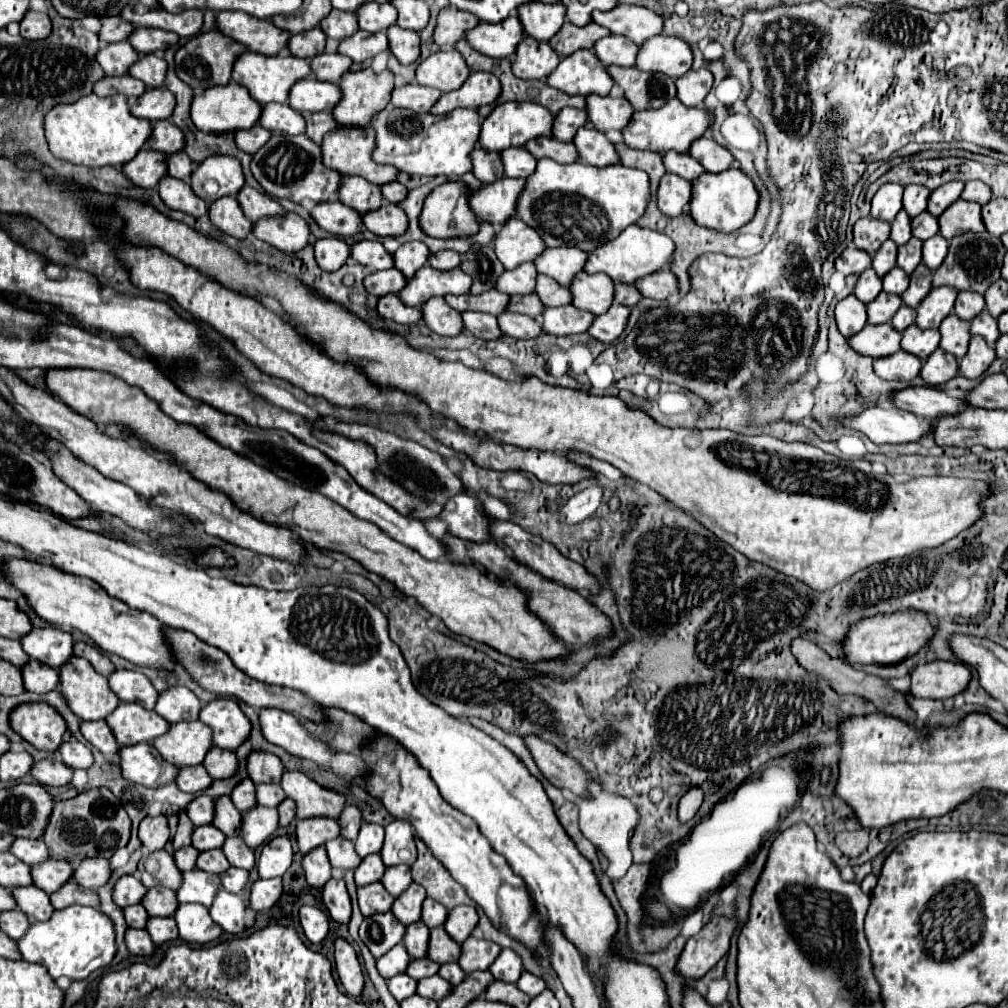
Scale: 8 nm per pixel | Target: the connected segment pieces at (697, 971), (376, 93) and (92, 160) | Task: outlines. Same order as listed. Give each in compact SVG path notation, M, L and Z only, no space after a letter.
M713 917L703 931L687 939L681 957L675 963L675 973L685 981L701 979L727 951L735 929L733 919Z
M371 69L349 71L339 81L341 101L331 109L331 115L343 127L365 127L373 113L387 107L393 87L393 75L387 69L383 73L373 73Z
M91 93L73 103L57 103L53 109L45 113L43 127L49 149L55 157L85 167L119 167L131 161L143 147L151 131L151 121L133 117L129 113L125 95L99 97Z

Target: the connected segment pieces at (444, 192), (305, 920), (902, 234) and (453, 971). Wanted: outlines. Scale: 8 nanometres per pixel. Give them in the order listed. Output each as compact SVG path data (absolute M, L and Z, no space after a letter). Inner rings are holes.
M447 181L435 187L421 209L419 225L429 237L449 239L477 233L479 219L473 217L467 203L469 189L461 181Z
M303 905L299 909L299 923L303 927L303 933L305 937L311 941L311 943L319 943L325 939L325 935L329 933L329 919L327 915L317 909L317 907L309 907L309 905Z
M903 209L897 213L897 217L891 223L891 239L897 245L903 245L911 239L911 217Z
M443 963L443 965L439 967L439 975L441 975L445 981L449 981L451 985L461 983L461 979L465 977L465 973L461 971L461 967L459 967L457 963Z

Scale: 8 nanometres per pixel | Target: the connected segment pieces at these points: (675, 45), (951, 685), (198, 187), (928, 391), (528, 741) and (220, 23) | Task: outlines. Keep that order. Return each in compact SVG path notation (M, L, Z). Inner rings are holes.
M655 35L639 45L635 67L641 71L661 71L669 77L681 77L691 69L693 55L689 45L679 37Z
M929 661L911 671L909 693L913 697L947 699L961 693L969 679L971 671L959 661Z
M211 155L203 159L197 169L193 169L189 185L197 197L201 197L205 203L213 203L219 197L235 195L243 187L243 171L241 163L235 157L229 155ZM207 179L215 179L219 183L219 189L215 195L207 195L203 191L203 183Z
M907 387L891 395L891 403L903 411L909 411L917 417L935 419L945 413L957 413L959 409L967 407L963 399L947 397L943 391L935 387Z
M537 735L523 737L523 743L531 751L539 771L559 789L567 789L579 797L587 797L587 773L581 769L581 765L571 759L569 755L563 755L553 743L547 743L545 739Z
M219 11L217 13L217 29L245 45L253 53L261 55L277 55L287 47L289 31L277 29L267 19L257 19L253 15L245 15L243 11Z

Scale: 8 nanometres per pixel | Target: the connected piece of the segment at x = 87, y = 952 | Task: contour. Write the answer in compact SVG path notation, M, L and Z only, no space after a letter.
M83 905L55 909L49 921L33 921L29 931L17 939L17 949L25 961L45 965L53 979L65 975L73 981L85 979L91 971L109 965L117 951L111 919L99 909Z

